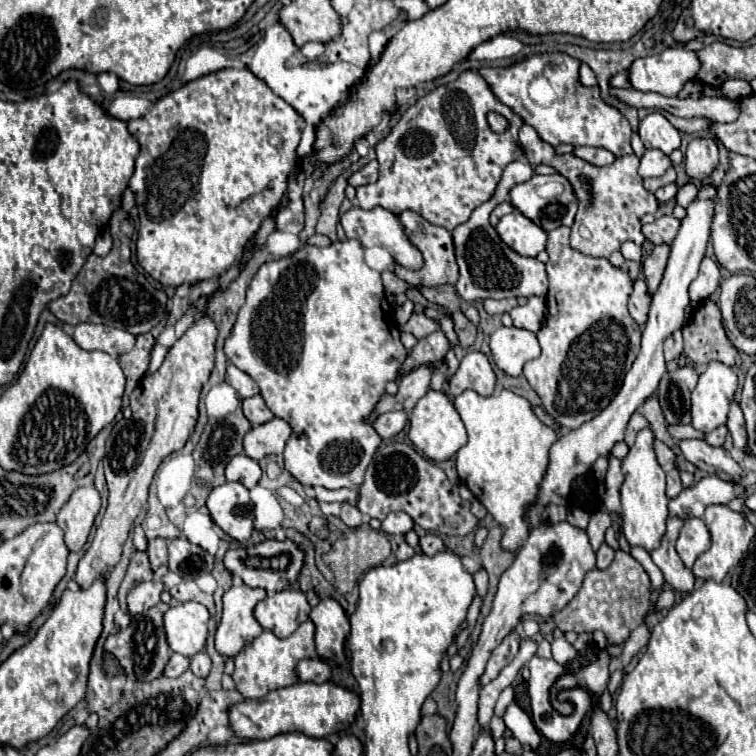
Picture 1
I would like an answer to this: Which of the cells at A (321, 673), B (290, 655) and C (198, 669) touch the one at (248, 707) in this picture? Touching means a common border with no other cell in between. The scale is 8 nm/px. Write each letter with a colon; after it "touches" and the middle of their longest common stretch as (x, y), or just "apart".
A: touches (314, 682)
B: touches (270, 691)
C: apart

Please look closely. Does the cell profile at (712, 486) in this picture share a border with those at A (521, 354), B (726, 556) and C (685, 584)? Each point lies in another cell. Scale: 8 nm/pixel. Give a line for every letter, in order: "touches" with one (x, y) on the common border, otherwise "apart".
A: apart
B: touches (713, 503)
C: touches (676, 517)

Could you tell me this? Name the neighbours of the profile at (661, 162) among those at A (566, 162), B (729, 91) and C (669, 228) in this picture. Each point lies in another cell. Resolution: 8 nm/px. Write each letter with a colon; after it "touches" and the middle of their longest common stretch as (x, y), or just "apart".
A: touches (638, 168)
B: apart
C: apart

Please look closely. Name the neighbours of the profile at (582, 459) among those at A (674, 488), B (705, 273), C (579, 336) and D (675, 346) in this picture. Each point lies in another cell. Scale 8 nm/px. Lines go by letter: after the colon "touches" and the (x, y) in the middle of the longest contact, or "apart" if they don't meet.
A: apart
B: touches (694, 278)
C: touches (618, 390)
D: touches (663, 345)

